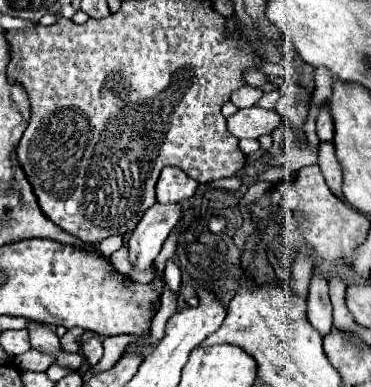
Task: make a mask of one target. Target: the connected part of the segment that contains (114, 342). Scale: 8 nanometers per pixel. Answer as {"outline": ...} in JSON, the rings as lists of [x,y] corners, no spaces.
{"outline":[[[120,335],[120,337],[106,337],[104,339],[104,357],[102,361],[96,365],[96,367],[90,367],[90,371],[106,371],[110,369],[124,353],[126,345],[132,343],[132,341],[140,341],[144,337],[128,337],[128,335]]]}

